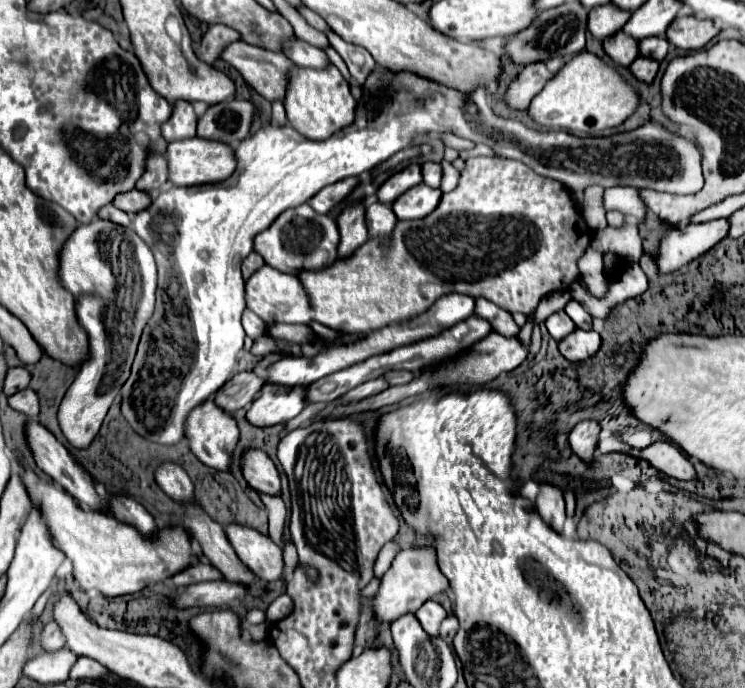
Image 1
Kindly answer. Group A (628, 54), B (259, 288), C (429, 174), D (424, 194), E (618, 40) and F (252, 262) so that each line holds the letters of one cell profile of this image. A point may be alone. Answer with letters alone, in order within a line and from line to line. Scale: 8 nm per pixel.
A E
B
C
D
F

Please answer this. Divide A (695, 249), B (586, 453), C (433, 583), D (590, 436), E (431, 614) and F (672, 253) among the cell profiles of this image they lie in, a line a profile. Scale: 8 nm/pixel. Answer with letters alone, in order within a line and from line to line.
A F
B D
C
E

